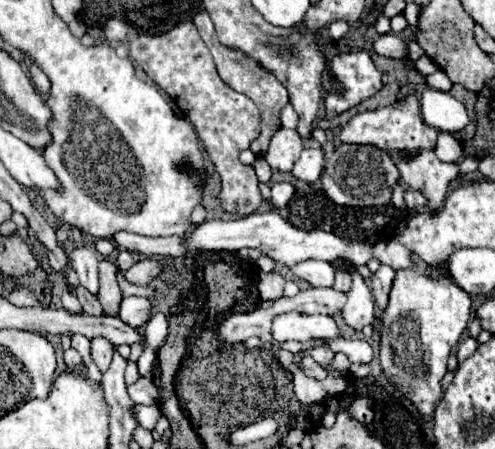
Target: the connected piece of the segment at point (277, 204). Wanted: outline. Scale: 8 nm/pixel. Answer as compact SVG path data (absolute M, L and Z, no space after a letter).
M279 182L279 184L273 184L273 186L271 186L271 194L273 194L273 198L271 198L269 204L271 204L273 208L283 208L283 206L287 206L287 202L293 198L295 186L289 184L289 182Z

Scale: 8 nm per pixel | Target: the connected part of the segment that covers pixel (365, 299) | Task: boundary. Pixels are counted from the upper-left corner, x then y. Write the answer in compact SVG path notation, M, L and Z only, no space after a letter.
M349 268L349 272L353 278L353 284L351 284L351 290L347 292L347 302L341 312L345 322L359 332L363 326L375 320L375 298L369 286L365 284L365 280L361 278L361 274L355 268Z

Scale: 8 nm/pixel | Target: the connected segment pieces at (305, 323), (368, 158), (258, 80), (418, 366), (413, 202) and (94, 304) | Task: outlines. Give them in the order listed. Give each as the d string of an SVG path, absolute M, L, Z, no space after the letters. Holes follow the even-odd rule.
M299 312L281 314L273 320L271 334L277 342L309 340L313 336L337 338L339 328L331 316L305 316Z
M341 144L325 160L321 184L331 202L339 206L385 206L391 202L391 192L401 178L395 162L375 146L353 146Z
M199 12L199 14L193 18L193 24L197 26L197 30L199 30L203 42L207 44L207 48L211 50L213 60L215 60L215 64L217 64L219 76L221 76L233 90L237 90L237 92L249 96L249 98L259 106L259 110L261 110L261 134L259 134L259 138L251 144L251 152L253 152L255 156L259 156L259 158L265 156L265 154L267 154L267 148L269 148L269 142L271 142L271 136L281 128L279 116L281 116L283 106L289 102L287 88L285 88L271 72L267 72L265 68L261 68L255 60L251 60L251 58L245 56L243 52L237 52L237 50L231 50L231 48L221 46L219 40L217 40L213 22L211 22L211 18L209 18L207 12Z
M411 254L411 260L411 268L395 272L389 304L381 316L381 366L419 412L431 416L443 396L439 382L447 372L447 358L469 322L471 296L463 292L451 276L441 274L433 278L427 274L429 268L441 268L443 264L429 266L415 254ZM425 354L429 354L429 364L423 358Z
M407 190L405 192L405 204L407 204L407 208L411 208L411 210L417 210L417 208L425 208L425 204L427 204L427 200L425 200L425 196L421 196L421 192L417 192L417 190Z
M79 288L77 298L79 298L79 302L81 302L81 306L83 306L85 314L91 314L91 316L105 316L103 306L99 304L99 298L97 298L95 294L87 292L85 288Z

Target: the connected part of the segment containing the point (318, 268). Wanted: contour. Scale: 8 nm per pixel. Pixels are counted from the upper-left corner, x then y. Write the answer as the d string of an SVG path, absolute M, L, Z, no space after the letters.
M305 260L295 264L291 270L295 276L307 280L311 286L331 288L335 282L335 266L323 260Z

